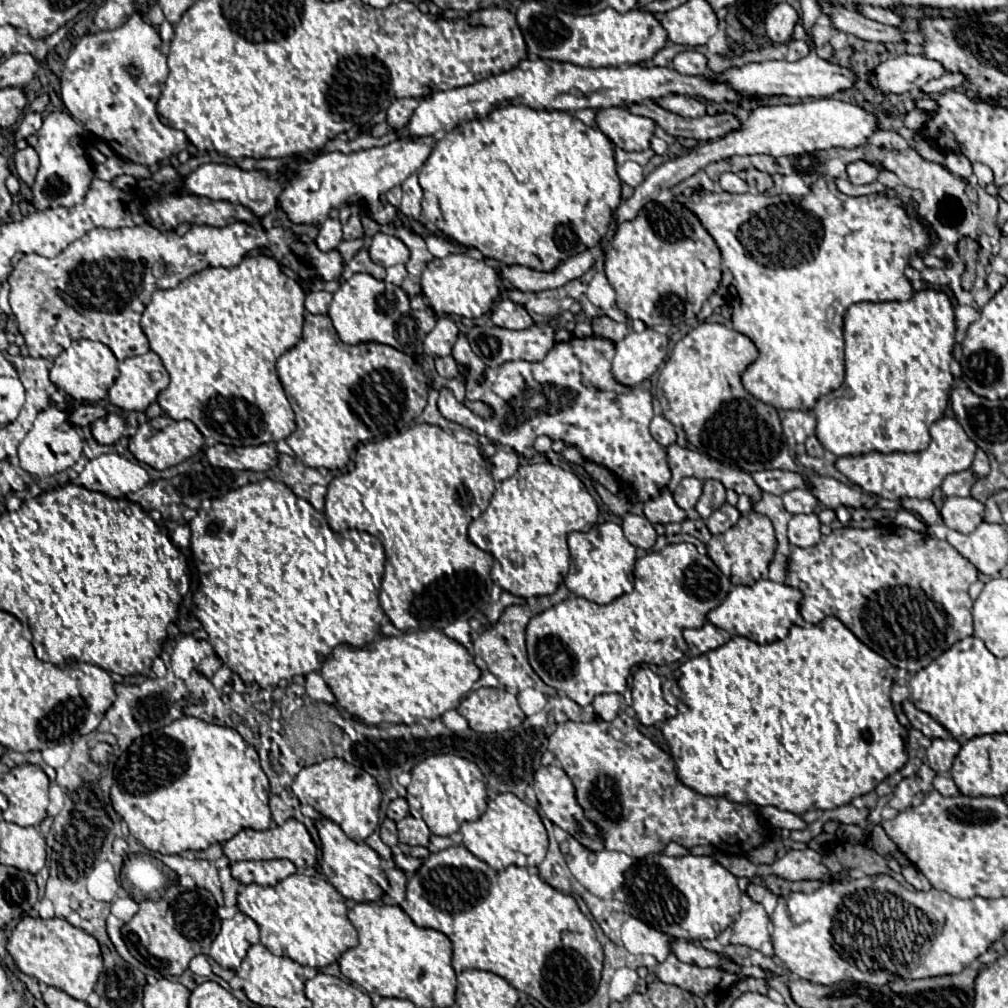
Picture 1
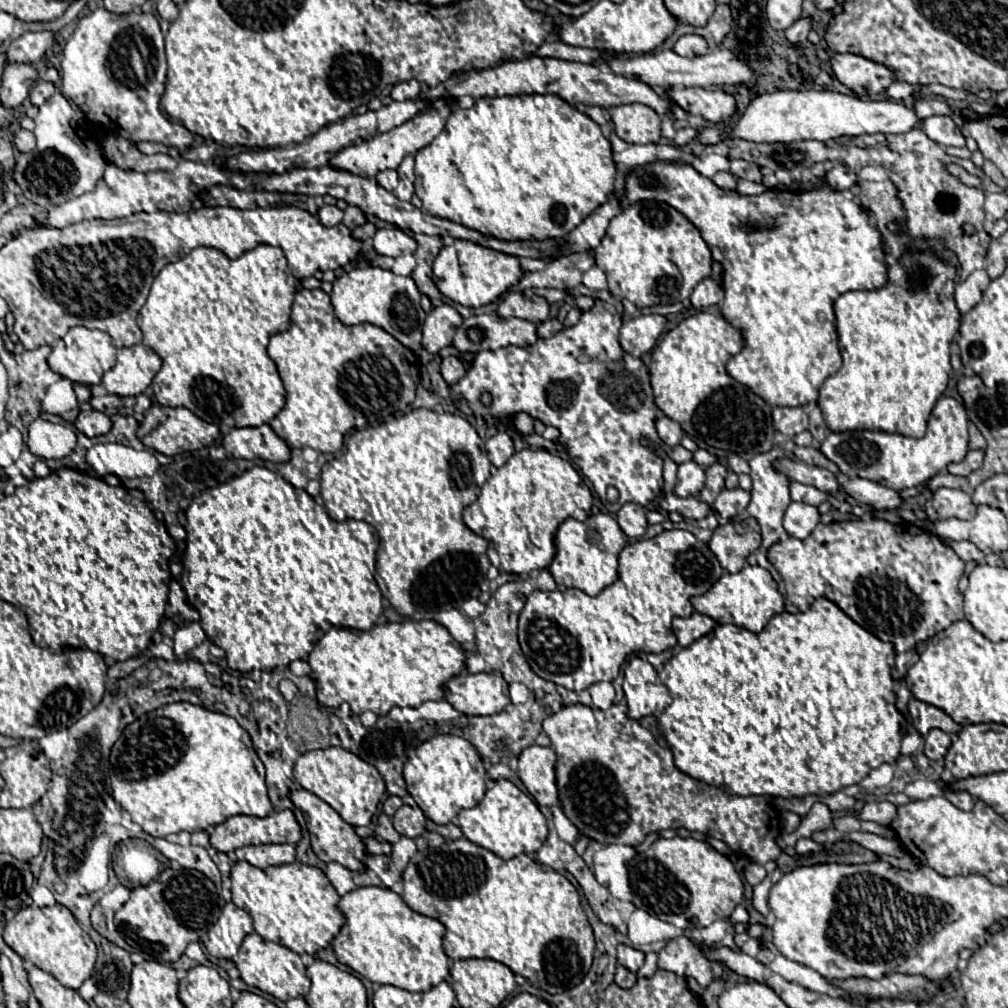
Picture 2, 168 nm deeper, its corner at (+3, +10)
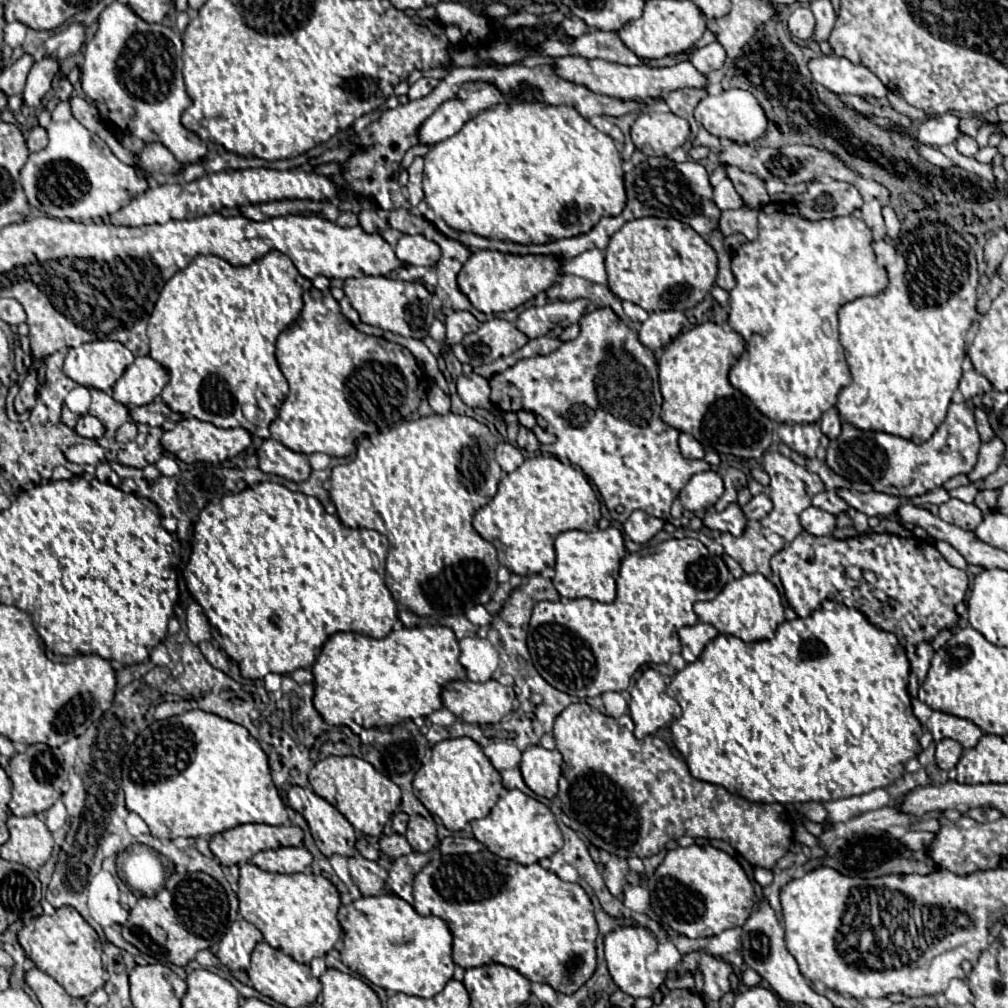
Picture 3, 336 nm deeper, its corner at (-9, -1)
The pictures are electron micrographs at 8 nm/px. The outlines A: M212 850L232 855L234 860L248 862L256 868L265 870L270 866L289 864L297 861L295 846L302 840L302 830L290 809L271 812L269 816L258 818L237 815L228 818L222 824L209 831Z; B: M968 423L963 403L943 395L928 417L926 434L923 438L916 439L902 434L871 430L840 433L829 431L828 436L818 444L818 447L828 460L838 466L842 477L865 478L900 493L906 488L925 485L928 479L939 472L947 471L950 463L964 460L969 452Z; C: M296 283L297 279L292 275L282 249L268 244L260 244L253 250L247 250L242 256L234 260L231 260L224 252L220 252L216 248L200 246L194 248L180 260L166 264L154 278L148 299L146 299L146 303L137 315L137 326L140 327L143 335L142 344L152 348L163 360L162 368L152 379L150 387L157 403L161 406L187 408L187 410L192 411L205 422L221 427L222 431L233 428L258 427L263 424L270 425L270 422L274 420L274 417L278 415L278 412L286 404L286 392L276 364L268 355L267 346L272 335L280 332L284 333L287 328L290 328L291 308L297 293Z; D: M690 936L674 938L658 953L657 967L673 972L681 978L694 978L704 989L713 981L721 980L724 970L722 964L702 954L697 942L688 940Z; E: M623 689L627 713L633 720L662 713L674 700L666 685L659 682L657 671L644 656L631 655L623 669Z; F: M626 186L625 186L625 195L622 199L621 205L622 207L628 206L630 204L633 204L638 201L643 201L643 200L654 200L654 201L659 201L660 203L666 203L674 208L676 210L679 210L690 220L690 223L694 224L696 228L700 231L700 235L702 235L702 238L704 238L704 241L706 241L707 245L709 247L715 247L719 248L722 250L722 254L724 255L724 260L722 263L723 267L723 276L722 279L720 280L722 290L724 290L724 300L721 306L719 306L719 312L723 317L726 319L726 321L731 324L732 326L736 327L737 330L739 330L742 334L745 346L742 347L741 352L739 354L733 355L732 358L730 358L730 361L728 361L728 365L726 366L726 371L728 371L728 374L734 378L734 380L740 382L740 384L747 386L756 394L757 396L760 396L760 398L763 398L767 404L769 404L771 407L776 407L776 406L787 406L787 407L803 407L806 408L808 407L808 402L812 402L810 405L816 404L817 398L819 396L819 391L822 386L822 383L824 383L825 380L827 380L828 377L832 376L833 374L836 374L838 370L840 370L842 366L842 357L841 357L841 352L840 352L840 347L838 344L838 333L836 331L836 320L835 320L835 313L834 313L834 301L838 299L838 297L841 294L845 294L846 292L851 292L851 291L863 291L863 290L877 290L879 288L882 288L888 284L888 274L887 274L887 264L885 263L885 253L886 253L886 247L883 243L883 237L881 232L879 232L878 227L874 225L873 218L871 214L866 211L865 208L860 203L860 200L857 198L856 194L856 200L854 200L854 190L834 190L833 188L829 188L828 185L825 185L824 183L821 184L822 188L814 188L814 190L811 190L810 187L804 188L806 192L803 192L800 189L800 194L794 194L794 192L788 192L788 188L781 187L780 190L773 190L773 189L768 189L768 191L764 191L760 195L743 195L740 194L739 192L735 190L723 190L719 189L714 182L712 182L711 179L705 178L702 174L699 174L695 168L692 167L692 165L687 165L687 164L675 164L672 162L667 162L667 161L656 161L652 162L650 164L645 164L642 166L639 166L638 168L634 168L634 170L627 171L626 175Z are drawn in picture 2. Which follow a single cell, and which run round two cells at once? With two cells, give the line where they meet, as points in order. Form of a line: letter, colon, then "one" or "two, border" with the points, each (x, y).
A: two, border (294, 847), (289, 843), (259, 843), (238, 847), (232, 854)
B: one
C: one
D: one
E: one
F: one

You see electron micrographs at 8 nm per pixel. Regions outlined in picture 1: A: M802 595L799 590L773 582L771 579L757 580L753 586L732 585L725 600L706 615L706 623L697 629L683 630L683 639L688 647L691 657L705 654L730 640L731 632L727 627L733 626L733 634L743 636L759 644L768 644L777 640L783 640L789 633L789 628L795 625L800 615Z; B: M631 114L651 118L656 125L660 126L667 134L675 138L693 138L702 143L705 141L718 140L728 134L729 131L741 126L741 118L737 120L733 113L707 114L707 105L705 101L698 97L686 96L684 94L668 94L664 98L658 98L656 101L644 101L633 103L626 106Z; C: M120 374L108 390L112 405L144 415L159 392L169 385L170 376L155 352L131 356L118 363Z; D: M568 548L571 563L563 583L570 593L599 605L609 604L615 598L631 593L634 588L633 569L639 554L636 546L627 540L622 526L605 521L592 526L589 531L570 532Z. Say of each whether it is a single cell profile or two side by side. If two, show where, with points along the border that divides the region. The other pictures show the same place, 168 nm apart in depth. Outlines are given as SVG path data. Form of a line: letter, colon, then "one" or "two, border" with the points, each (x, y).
A: two, border (706, 623), (712, 623), (725, 632), (729, 632)
B: two, border (655, 102), (670, 111), (688, 117), (706, 114)
C: one
D: one

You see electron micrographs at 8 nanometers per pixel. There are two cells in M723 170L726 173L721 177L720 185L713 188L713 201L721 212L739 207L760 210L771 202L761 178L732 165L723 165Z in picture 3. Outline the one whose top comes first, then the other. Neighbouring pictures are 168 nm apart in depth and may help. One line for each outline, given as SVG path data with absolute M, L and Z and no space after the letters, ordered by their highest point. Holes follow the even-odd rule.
M723 165L723 170L726 170L723 176L730 179L738 195L741 195L742 207L760 210L771 202L765 182L761 178L732 165Z
M722 176L721 180L720 185L717 187L716 184L713 188L713 201L715 207L718 207L721 212L742 207L741 195L738 195L730 179Z

